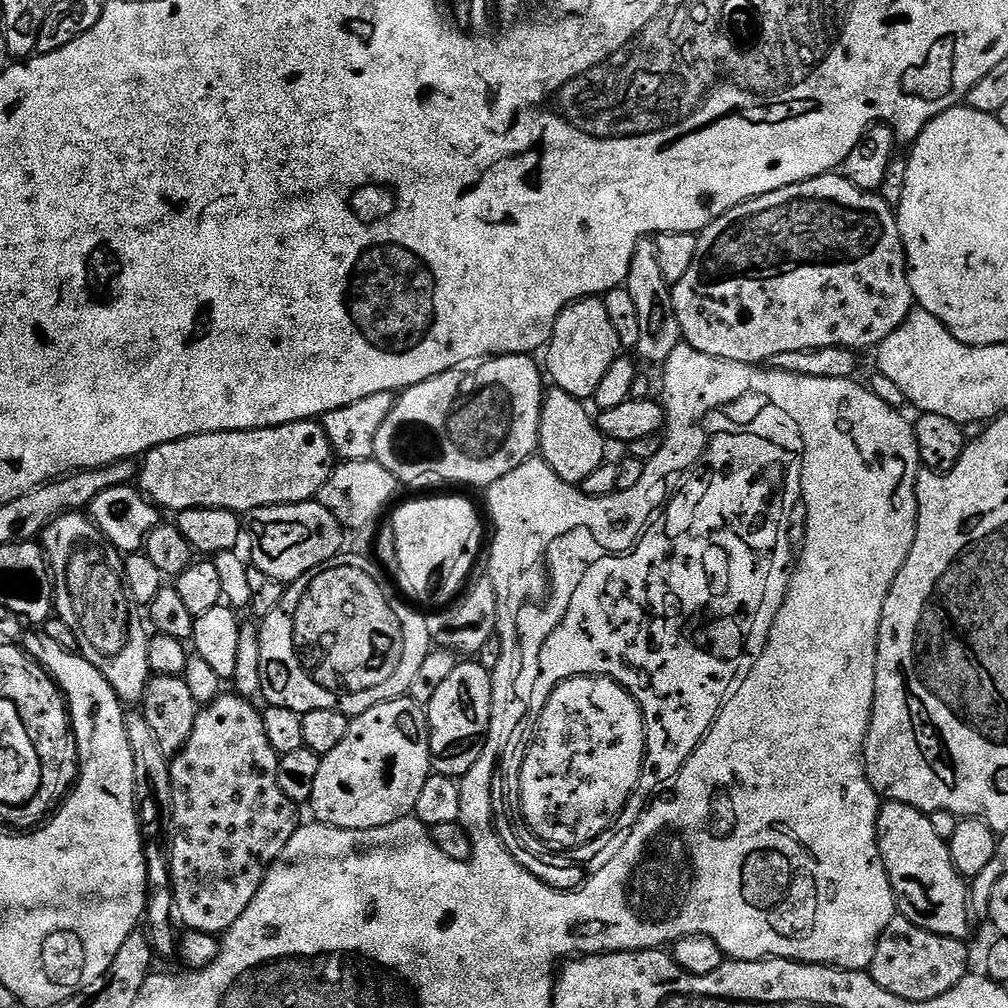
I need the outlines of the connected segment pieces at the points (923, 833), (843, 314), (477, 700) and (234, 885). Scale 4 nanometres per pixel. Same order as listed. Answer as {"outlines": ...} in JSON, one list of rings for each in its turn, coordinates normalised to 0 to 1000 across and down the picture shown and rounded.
{"outlines":[[[[883,794],[874,797],[869,813],[869,838],[873,841],[877,862],[883,871],[885,886],[889,889],[892,908],[907,915],[907,919],[915,919],[915,923],[923,923],[927,927],[941,929],[947,933],[956,933],[960,925],[960,909],[962,910],[962,881],[957,870],[953,869],[944,857],[940,834],[931,831],[924,809],[895,796]]],[[[822,173],[780,185],[776,188],[768,188],[764,192],[756,192],[747,198],[739,198],[730,206],[725,206],[719,214],[713,214],[707,222],[693,231],[690,258],[666,287],[667,307],[673,315],[678,340],[713,357],[747,363],[765,359],[772,351],[803,349],[809,345],[868,346],[880,333],[887,331],[887,327],[891,327],[891,323],[895,323],[897,316],[907,309],[905,285],[901,279],[901,258],[897,254],[897,241],[893,235],[889,210],[886,203],[884,206],[875,195],[876,193],[868,190],[857,190],[835,173]]],[[[472,657],[453,658],[450,669],[435,681],[431,692],[423,699],[425,707],[425,727],[427,728],[427,748],[429,749],[429,764],[435,770],[447,770],[455,772],[474,756],[474,752],[480,743],[480,732],[484,729],[486,712],[488,711],[488,668],[482,662]]],[[[219,688],[209,698],[201,699],[195,705],[192,712],[192,724],[188,726],[185,740],[169,754],[172,782],[172,817],[169,824],[171,840],[170,883],[173,905],[178,916],[180,913],[184,917],[182,919],[184,922],[211,927],[221,927],[238,915],[244,899],[248,899],[248,895],[252,895],[252,887],[256,887],[266,862],[282,846],[288,831],[294,826],[296,820],[296,814],[294,814],[296,800],[288,792],[284,792],[284,788],[280,788],[280,780],[276,780],[276,760],[279,751],[272,744],[272,740],[268,740],[268,732],[264,732],[264,720],[259,703],[257,701],[254,703],[252,700],[254,698],[249,693],[242,693],[235,688],[227,689]]]]}

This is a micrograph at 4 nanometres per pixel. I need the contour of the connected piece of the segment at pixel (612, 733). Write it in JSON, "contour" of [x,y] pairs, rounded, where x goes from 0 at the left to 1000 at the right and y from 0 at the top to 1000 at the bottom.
{"contour":[[[571,671],[568,675],[560,675],[546,688],[542,700],[534,711],[536,723],[532,726],[532,735],[528,738],[528,743],[524,746],[524,751],[520,754],[520,759],[516,762],[516,802],[520,816],[534,832],[543,837],[558,839],[559,841],[578,840],[588,837],[596,832],[599,826],[610,818],[611,811],[618,806],[624,794],[628,793],[635,776],[635,766],[639,762],[639,751],[641,749],[641,735],[639,733],[639,710],[635,707],[635,700],[630,692],[610,675],[605,675],[601,671]]]}

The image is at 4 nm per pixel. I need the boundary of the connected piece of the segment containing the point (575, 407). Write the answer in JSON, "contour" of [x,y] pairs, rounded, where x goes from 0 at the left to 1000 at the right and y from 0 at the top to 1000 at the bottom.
{"contour":[[[549,384],[541,392],[540,405],[536,408],[535,451],[546,462],[546,466],[550,466],[550,470],[554,470],[554,474],[572,482],[578,481],[579,476],[585,474],[585,470],[589,470],[589,466],[593,466],[593,462],[597,462],[601,458],[599,433],[595,430],[594,423],[587,418],[586,411],[579,405],[582,405],[580,398],[562,391],[562,387]]]}

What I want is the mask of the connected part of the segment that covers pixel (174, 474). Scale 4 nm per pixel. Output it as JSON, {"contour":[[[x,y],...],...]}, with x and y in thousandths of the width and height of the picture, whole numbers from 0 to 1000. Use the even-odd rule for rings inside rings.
{"contour":[[[313,416],[297,417],[291,421],[243,429],[205,429],[150,444],[143,449],[137,464],[137,484],[152,500],[163,506],[168,504],[171,510],[189,504],[219,504],[225,508],[245,510],[253,504],[273,500],[307,499],[316,493],[330,463],[331,449],[321,430],[320,420]]]}

